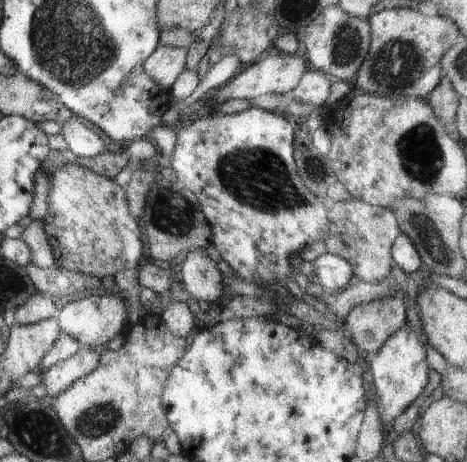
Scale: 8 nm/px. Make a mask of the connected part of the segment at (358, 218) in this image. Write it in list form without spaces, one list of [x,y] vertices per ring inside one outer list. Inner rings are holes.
[[[350,198],[342,202],[333,202],[328,209],[330,220],[330,236],[340,234],[342,242],[348,247],[348,262],[352,268],[354,279],[379,284],[391,278],[393,259],[391,249],[397,237],[401,234],[398,220],[391,206],[386,208],[371,206],[362,200]]]

